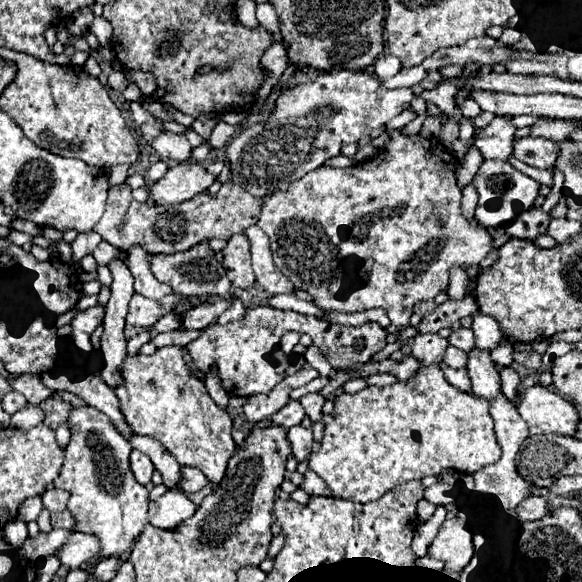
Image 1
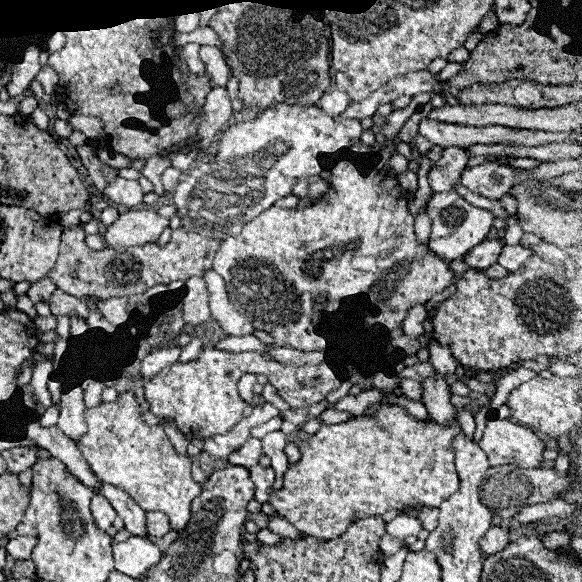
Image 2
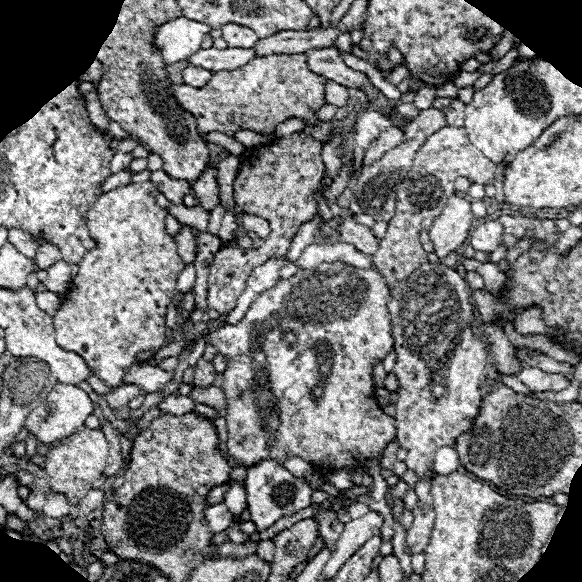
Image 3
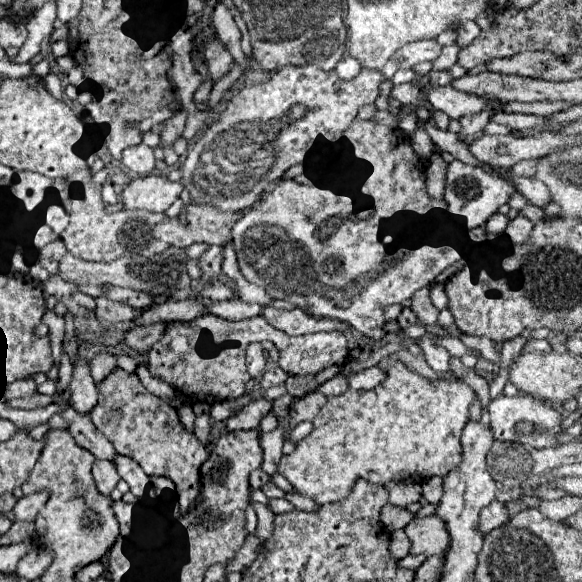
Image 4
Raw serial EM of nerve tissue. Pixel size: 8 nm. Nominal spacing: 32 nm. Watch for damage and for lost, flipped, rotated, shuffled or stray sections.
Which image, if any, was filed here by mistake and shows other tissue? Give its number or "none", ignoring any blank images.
none

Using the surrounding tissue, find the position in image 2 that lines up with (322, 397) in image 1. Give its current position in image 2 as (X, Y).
(282, 435)

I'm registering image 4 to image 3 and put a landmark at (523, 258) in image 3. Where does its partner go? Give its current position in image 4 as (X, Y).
(137, 115)

